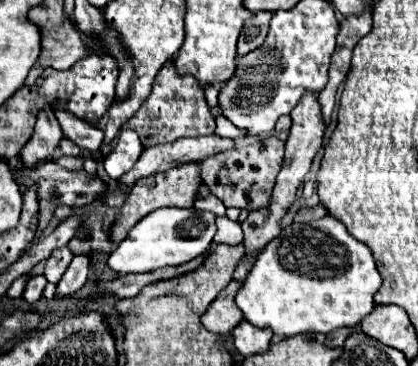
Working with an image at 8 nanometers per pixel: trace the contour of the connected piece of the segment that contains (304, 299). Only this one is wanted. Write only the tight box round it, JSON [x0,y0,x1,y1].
[235,215,383,337]

